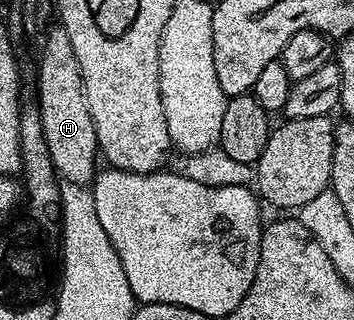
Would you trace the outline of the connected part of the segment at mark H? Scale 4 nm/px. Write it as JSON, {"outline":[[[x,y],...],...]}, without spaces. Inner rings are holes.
{"outline":[[[54,26],[42,44],[36,107],[44,126],[44,142],[48,146],[53,171],[58,171],[67,183],[89,185],[96,175],[94,159],[97,161],[100,156],[98,139],[84,94],[80,62],[76,62],[76,50],[72,50],[72,38],[68,38],[60,26]]]}

